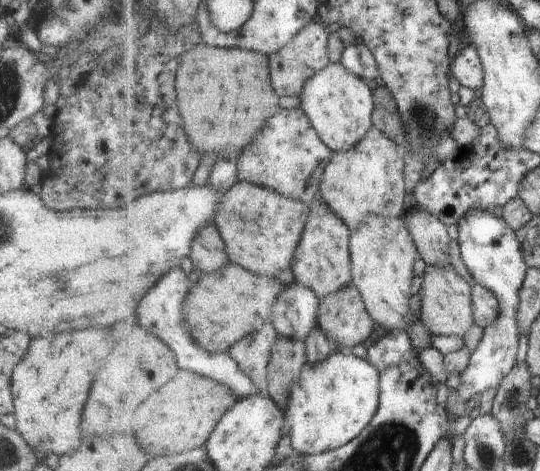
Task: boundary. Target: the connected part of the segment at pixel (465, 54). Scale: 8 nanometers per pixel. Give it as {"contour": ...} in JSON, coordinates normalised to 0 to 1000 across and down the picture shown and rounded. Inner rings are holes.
{"contour":[[[859,91],[835,138],[835,151],[856,183],[878,193],[898,185],[898,138],[878,91]]]}

